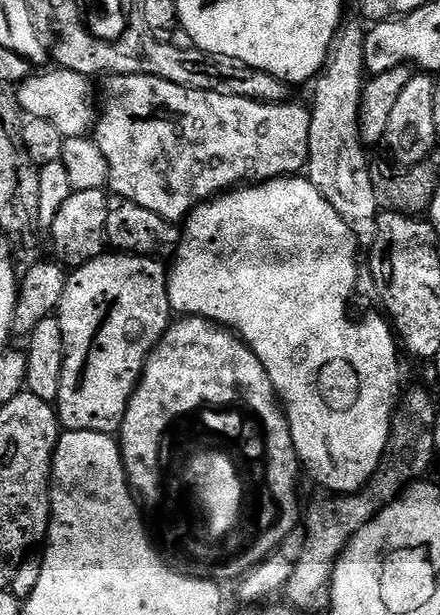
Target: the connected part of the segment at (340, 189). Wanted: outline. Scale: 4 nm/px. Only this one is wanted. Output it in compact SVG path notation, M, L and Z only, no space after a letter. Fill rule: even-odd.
M347 20L334 42L330 53L313 82L314 105L310 109L310 134L308 135L308 159L305 172L311 183L332 203L344 223L350 225L355 238L373 238L374 226L380 212L376 203L376 191L372 191L371 162L366 162L367 150L358 138L358 112L362 102L366 60L362 45L366 33L361 20Z

